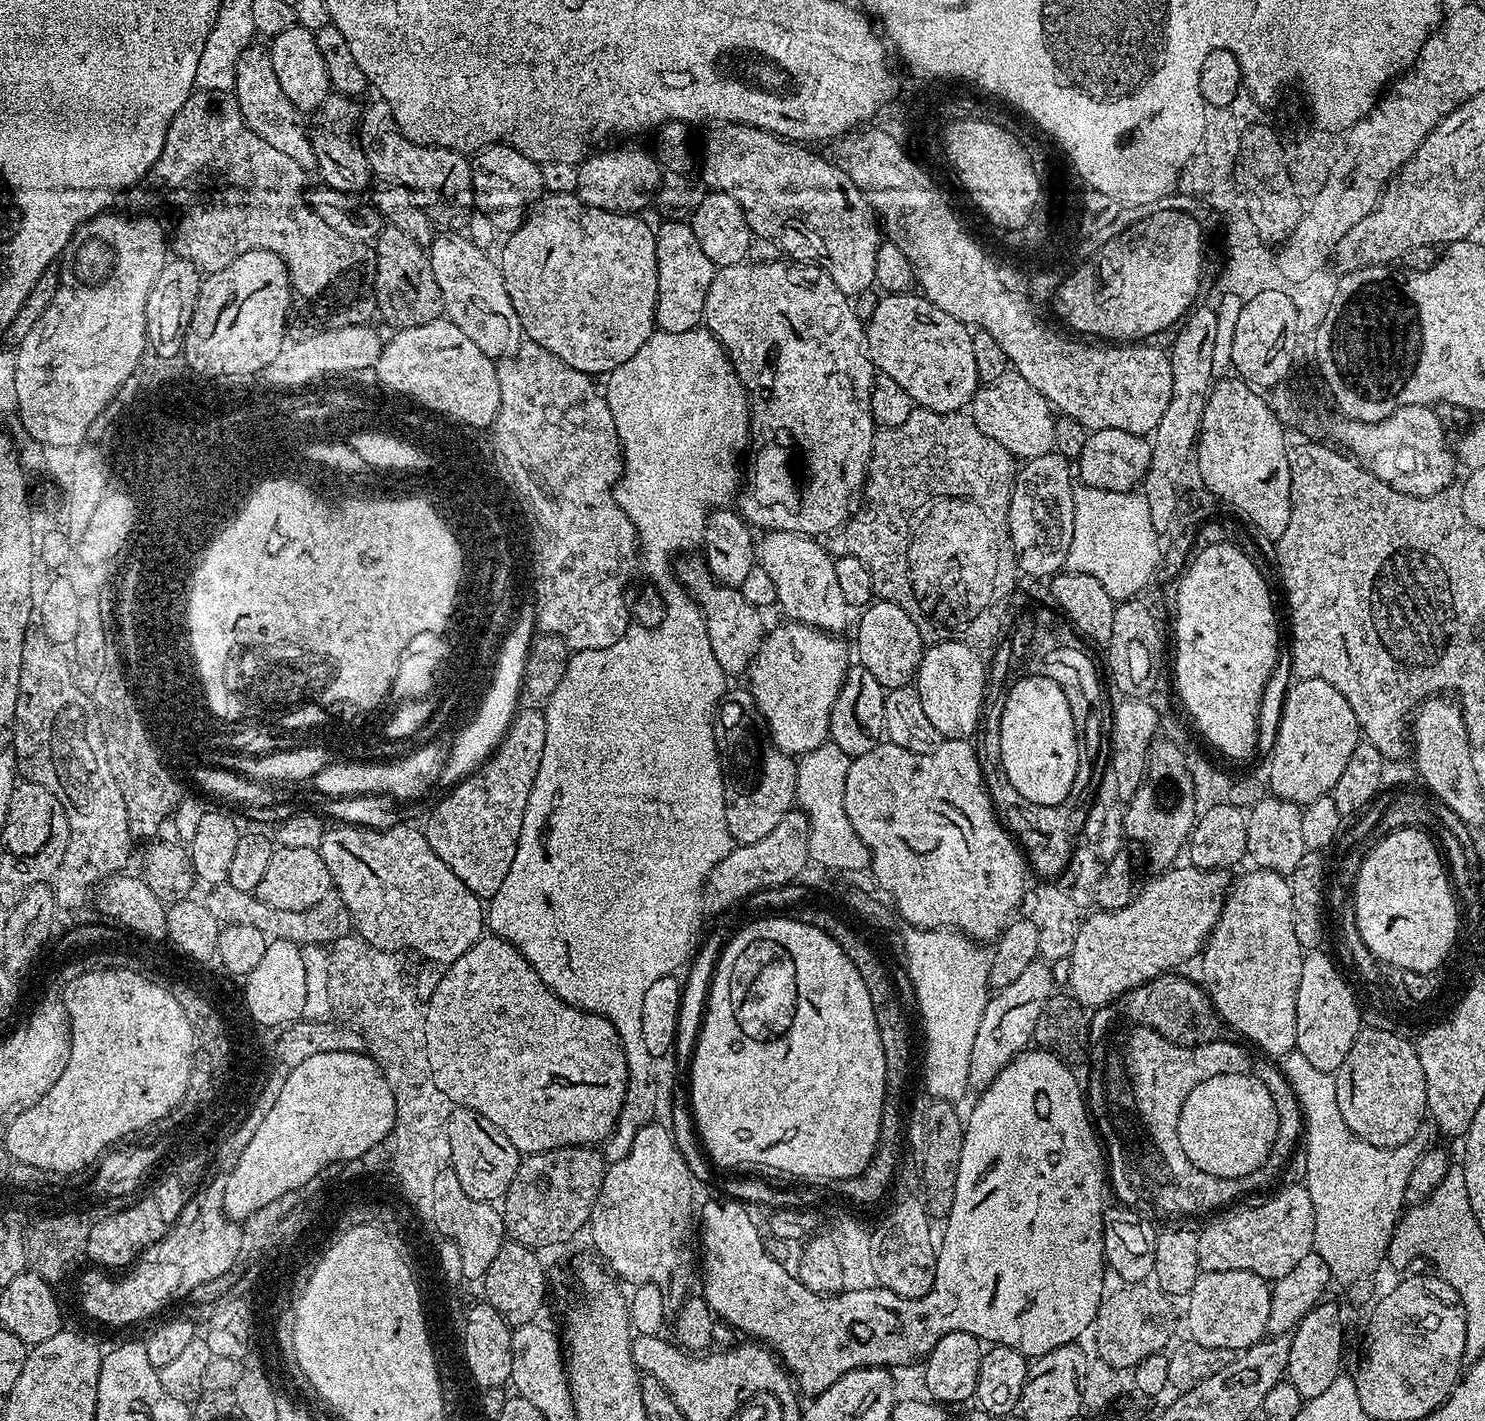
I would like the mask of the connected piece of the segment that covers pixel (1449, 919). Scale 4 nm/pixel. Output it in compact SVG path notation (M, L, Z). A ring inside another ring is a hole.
M1407 827L1395 829L1380 838L1361 862L1354 887L1357 930L1360 931L1362 942L1376 959L1384 964L1393 964L1396 970L1432 968L1448 950L1449 945L1454 943L1457 930L1456 912L1453 911L1448 885L1445 884L1440 869L1440 859L1441 849L1427 831Z

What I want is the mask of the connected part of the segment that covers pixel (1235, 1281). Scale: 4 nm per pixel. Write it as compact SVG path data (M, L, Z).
M1246 1270L1225 1272L1201 1272L1188 1291L1188 1333L1194 1342L1202 1346L1243 1350L1265 1339L1270 1322L1269 1281Z

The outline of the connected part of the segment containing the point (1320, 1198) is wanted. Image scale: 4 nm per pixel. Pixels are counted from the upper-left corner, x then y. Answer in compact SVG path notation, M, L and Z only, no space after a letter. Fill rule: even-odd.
M1295 1050L1282 1060L1282 1071L1290 1087L1293 1088L1303 1112L1302 1152L1304 1148L1304 1172L1308 1175L1306 1187L1310 1194L1310 1202L1314 1202L1314 1251L1320 1255L1322 1262L1330 1266L1333 1281L1348 1288L1348 1296L1356 1304L1369 1303L1372 1300L1372 1277L1380 1262L1385 1259L1388 1243L1406 1208L1405 1196L1411 1172L1419 1158L1433 1143L1432 1135L1437 1135L1435 1124L1426 1122L1418 1126L1418 1134L1410 1138L1402 1146L1379 1148L1370 1146L1362 1138L1358 1138L1346 1126L1342 1118L1342 1110L1338 1110L1338 1094L1336 1093L1336 1077L1331 1072L1323 1072L1315 1068L1302 1054Z

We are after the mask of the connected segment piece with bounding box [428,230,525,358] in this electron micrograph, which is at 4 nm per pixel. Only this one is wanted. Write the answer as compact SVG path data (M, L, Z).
M456 230L437 235L430 245L428 260L442 290L445 317L482 350L482 354L499 358L513 356L525 339L517 311L506 293L504 276L499 263L488 256L486 250L474 246L471 239Z

